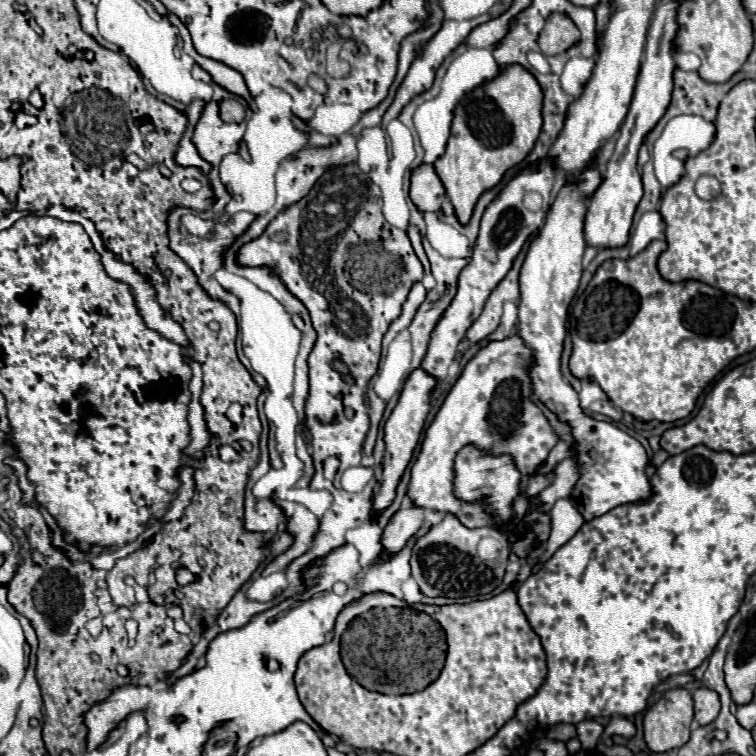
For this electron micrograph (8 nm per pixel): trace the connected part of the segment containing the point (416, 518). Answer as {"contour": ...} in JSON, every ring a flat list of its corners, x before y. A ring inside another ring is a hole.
{"contour":[[402,507,398,509,392,519,388,521,386,529,384,529,384,537,382,537,382,545,388,551,400,551,406,541,416,535,416,531,420,529,424,519,424,507]]}

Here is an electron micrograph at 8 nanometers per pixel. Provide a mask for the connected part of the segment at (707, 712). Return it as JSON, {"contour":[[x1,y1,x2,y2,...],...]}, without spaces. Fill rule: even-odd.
{"contour":[[698,687,694,693,694,719,700,725,708,725,718,717,720,711,720,699,718,693,708,687]]}

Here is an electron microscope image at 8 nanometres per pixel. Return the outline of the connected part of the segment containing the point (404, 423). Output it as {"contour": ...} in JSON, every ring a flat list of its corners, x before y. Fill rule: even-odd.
{"contour":[[418,367,416,371,410,373,410,377,404,383,404,389,400,393,400,399,392,411,392,415,388,417,386,425,384,425,384,443,386,443,386,451,384,451,384,475,382,475,382,485,380,491,374,495,374,509,382,511,384,507,388,507,396,495,396,485,406,469,406,465,412,459,412,451,418,445,420,439,420,431,424,427,424,419,430,411,430,403,432,403,432,387,436,387,436,379,432,379,432,375,428,375,422,367]]}

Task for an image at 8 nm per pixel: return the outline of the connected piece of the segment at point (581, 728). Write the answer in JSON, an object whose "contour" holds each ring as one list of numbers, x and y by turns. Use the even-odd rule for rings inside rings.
{"contour":[[580,721,576,725,576,733,578,733,578,739,580,739,584,749,594,749,598,739,600,739,602,725,596,723,596,721]]}

